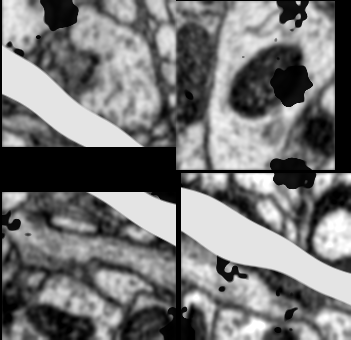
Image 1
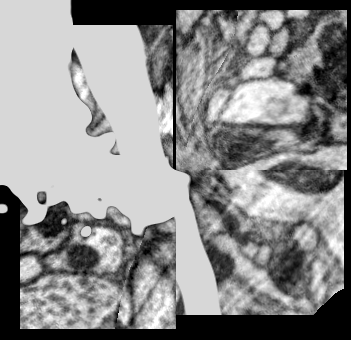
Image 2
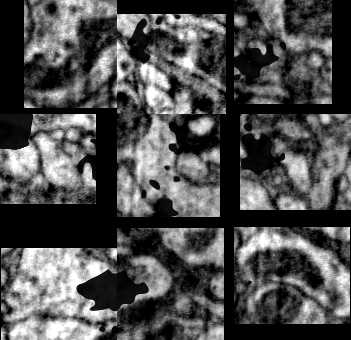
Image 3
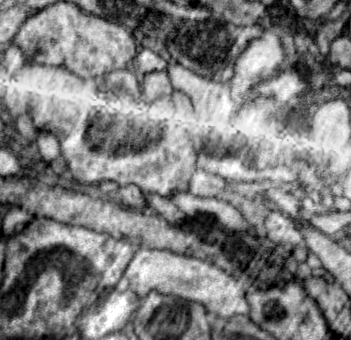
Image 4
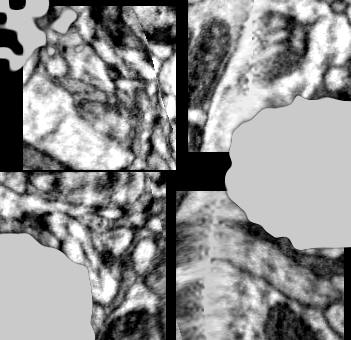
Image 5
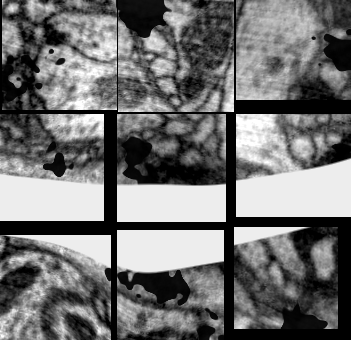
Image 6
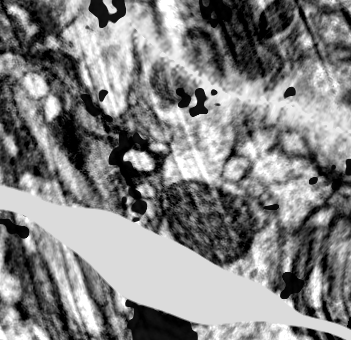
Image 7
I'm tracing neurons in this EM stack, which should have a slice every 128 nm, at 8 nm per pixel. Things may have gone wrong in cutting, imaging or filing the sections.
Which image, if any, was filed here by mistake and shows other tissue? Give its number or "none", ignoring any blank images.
none

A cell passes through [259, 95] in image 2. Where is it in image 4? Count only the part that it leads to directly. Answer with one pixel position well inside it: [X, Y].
[156, 85]

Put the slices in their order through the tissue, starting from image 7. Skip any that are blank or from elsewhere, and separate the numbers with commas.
7, 3, 4, 6, 1, 5, 2

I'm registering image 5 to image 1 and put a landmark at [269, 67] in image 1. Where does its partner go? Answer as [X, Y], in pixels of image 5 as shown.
[274, 35]

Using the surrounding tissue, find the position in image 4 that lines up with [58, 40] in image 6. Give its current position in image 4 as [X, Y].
[47, 54]

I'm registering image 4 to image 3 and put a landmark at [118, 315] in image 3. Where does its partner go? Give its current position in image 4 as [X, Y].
[237, 86]

